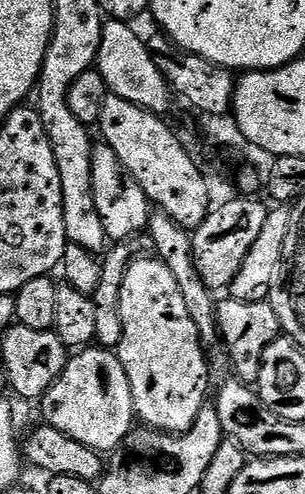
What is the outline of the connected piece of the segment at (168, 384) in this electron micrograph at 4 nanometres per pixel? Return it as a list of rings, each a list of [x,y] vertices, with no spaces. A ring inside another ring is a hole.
[[[139,257],[126,270],[124,285],[120,289],[120,321],[122,339],[116,354],[120,365],[124,365],[124,373],[128,373],[128,385],[132,385],[135,416],[155,431],[181,433],[192,429],[196,417],[208,403],[206,386],[210,383],[210,367],[206,364],[207,352],[198,336],[196,321],[192,321],[188,313],[184,293],[180,293],[180,285],[172,269],[168,269],[161,259]]]

